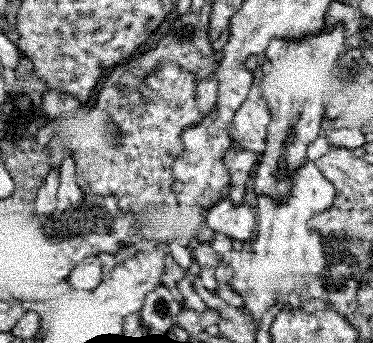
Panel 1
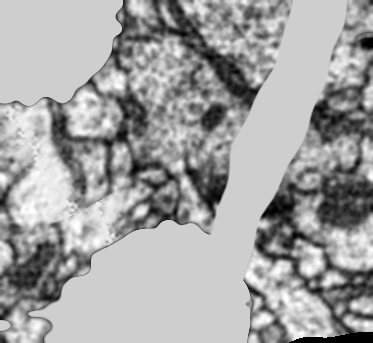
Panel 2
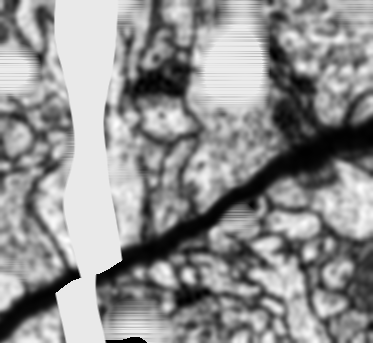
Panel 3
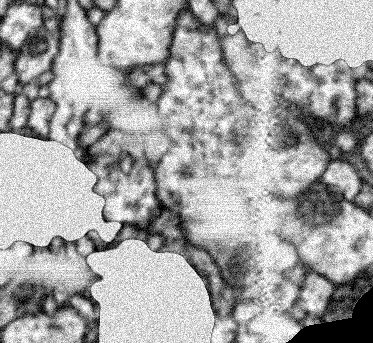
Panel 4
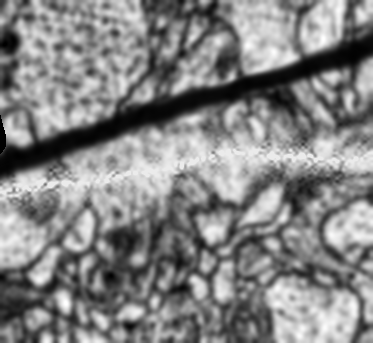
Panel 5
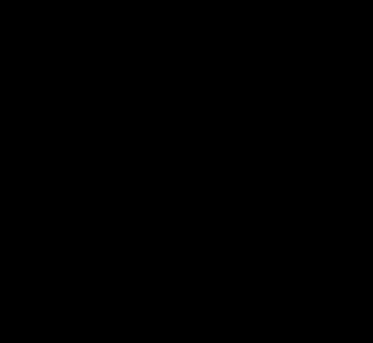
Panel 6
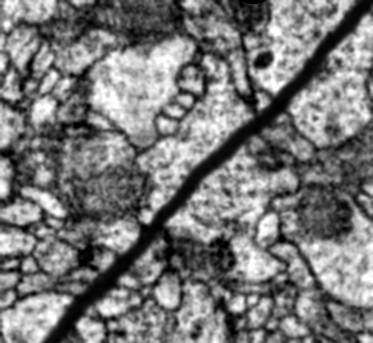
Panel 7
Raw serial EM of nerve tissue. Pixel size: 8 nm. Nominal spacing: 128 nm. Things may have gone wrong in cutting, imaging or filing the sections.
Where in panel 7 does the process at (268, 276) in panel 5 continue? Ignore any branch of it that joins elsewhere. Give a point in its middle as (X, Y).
(110, 301)

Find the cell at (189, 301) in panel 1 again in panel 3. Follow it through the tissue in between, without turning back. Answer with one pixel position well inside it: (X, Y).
(163, 275)

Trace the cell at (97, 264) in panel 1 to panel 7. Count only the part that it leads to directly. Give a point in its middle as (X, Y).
(268, 235)

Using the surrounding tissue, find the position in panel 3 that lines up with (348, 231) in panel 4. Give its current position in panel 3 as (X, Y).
(364, 189)

